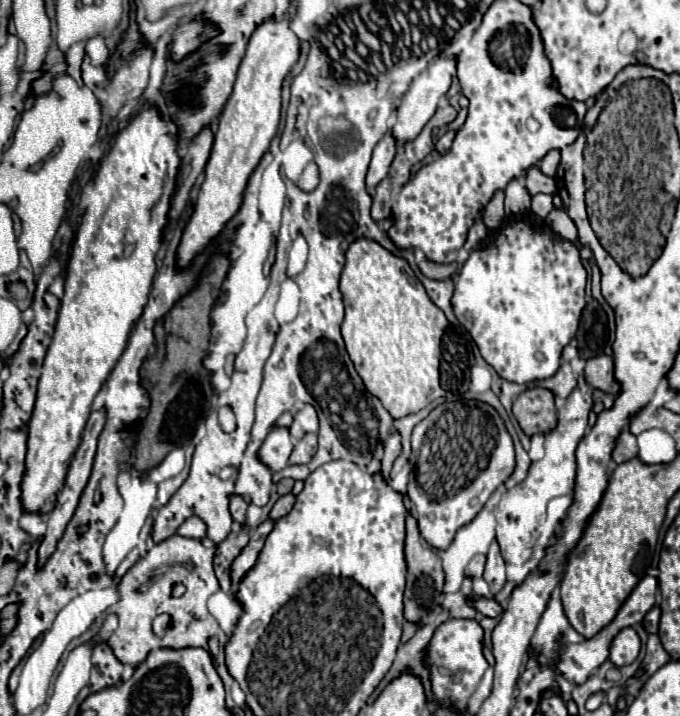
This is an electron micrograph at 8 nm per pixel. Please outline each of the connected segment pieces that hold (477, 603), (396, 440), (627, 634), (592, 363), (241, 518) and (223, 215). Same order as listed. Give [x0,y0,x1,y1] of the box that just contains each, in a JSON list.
[[470,598,502,618],[382,430,400,480],[608,628,640,668],[584,354,618,398],[230,494,248,524],[176,16,300,270]]

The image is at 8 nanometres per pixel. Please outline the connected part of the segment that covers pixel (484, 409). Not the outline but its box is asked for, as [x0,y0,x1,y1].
[408,400,514,550]

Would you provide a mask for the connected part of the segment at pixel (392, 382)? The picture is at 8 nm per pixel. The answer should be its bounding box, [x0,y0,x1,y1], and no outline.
[340,240,474,418]

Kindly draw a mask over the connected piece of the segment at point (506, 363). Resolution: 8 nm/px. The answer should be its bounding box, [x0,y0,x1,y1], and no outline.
[454,220,586,384]

